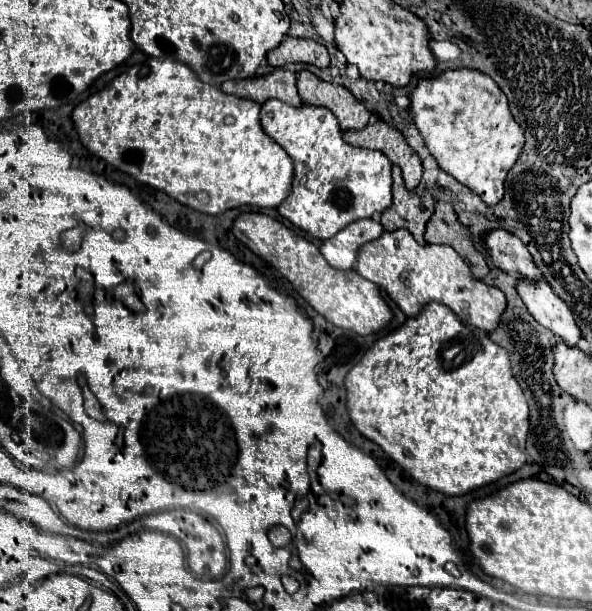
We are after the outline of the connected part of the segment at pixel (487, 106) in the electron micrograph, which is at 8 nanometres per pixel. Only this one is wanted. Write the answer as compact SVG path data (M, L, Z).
M453 69L435 77L423 77L411 93L409 113L413 115L413 121L421 131L421 137L425 139L425 147L437 159L439 167L445 173L453 175L461 185L477 193L483 203L497 205L503 197L505 177L509 169L517 163L517 157L521 155L525 143L525 131L511 115L507 97L505 93L501 93L499 85L489 75L473 69Z

